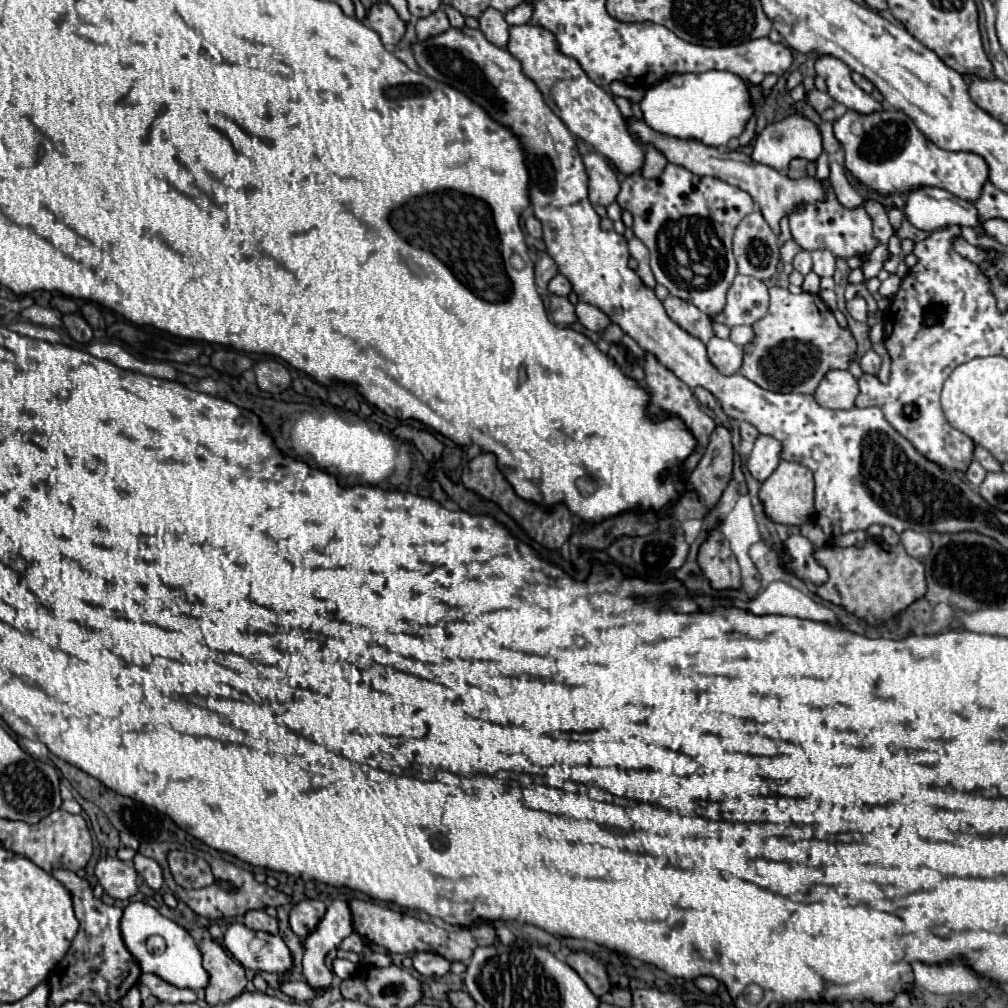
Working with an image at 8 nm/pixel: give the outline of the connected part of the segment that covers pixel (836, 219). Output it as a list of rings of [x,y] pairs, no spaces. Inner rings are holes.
[[[822,181],[826,189],[826,199],[816,201],[816,203],[804,203],[800,211],[794,211],[788,215],[790,219],[790,233],[792,239],[806,251],[816,251],[816,249],[828,249],[832,251],[834,257],[850,259],[850,257],[866,257],[876,245],[876,237],[872,233],[872,219],[866,213],[866,209],[854,207],[848,209],[844,207],[838,199],[836,193],[830,185],[830,181]]]

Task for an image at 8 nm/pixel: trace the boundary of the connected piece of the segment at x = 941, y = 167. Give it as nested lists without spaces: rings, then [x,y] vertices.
[[[898,109],[874,111],[868,115],[846,111],[846,115],[834,121],[834,133],[846,151],[846,167],[856,181],[884,195],[908,193],[910,189],[932,185],[974,203],[988,181],[988,165],[980,155],[936,147],[922,135],[914,121]]]

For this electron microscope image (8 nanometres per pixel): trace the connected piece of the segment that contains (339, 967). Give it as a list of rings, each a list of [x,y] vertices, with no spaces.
[[[334,959],[332,967],[334,967],[334,973],[336,973],[340,979],[348,979],[348,977],[352,977],[352,973],[356,971],[356,965],[350,963],[348,959]]]

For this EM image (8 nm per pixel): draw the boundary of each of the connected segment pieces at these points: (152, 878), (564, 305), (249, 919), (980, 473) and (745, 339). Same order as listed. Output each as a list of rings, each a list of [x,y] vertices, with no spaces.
[[[136,853],[134,869],[152,889],[160,889],[162,887],[162,869],[160,869],[160,865],[154,859]]]
[[[552,295],[550,297],[550,319],[556,325],[572,325],[572,323],[576,323],[574,305],[566,297]]]
[[[248,911],[244,915],[244,925],[254,931],[266,931],[272,935],[278,933],[278,919],[270,917],[266,911]]]
[[[972,461],[972,463],[970,463],[970,467],[966,469],[966,479],[968,479],[974,487],[978,487],[978,485],[984,481],[984,477],[986,477],[984,467],[980,467],[980,463]]]
[[[742,325],[742,327],[732,327],[730,331],[730,341],[744,347],[744,343],[750,343],[752,341],[752,327],[748,325]]]

